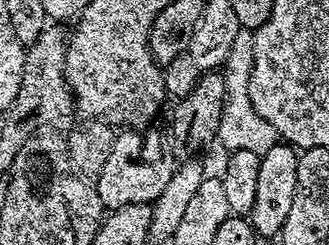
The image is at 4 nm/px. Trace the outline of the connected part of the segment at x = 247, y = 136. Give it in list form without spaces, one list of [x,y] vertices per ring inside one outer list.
[[[242,31],[234,39],[230,47],[230,55],[226,55],[222,72],[224,75],[224,110],[218,123],[218,131],[214,134],[215,140],[221,141],[228,151],[254,151],[261,154],[270,151],[278,143],[276,129],[270,123],[266,123],[256,111],[248,99],[248,80],[254,67],[254,47],[252,46],[253,34]]]

